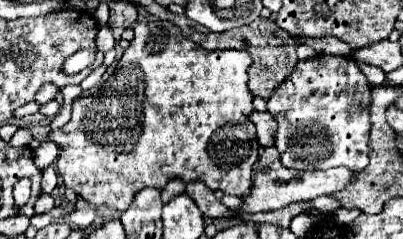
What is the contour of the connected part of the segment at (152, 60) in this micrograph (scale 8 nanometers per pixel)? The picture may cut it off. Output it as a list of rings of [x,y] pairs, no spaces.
[[[167,20],[139,22],[133,30],[135,38],[123,52],[115,68],[115,78],[109,76],[95,96],[75,98],[71,120],[48,135],[49,140],[61,148],[55,168],[63,184],[95,208],[109,206],[119,212],[127,210],[131,196],[139,190],[147,186],[161,190],[169,178],[181,178],[183,182],[201,180],[211,190],[223,190],[233,196],[247,194],[253,164],[259,158],[255,124],[249,120],[255,110],[253,94],[247,90],[251,56],[245,50],[205,50],[187,40],[181,30]]]

